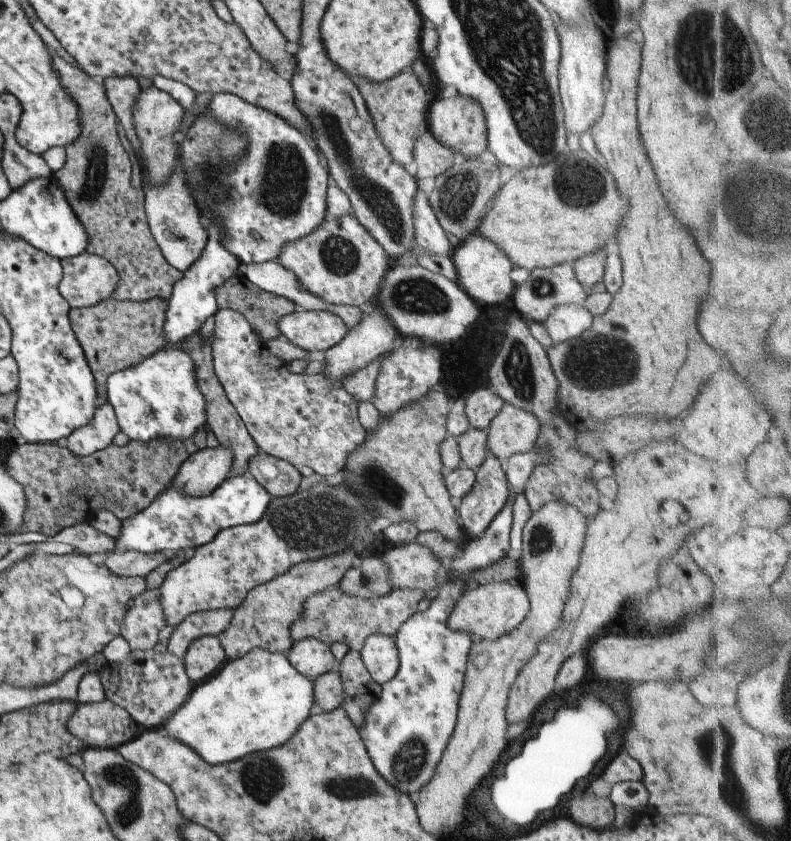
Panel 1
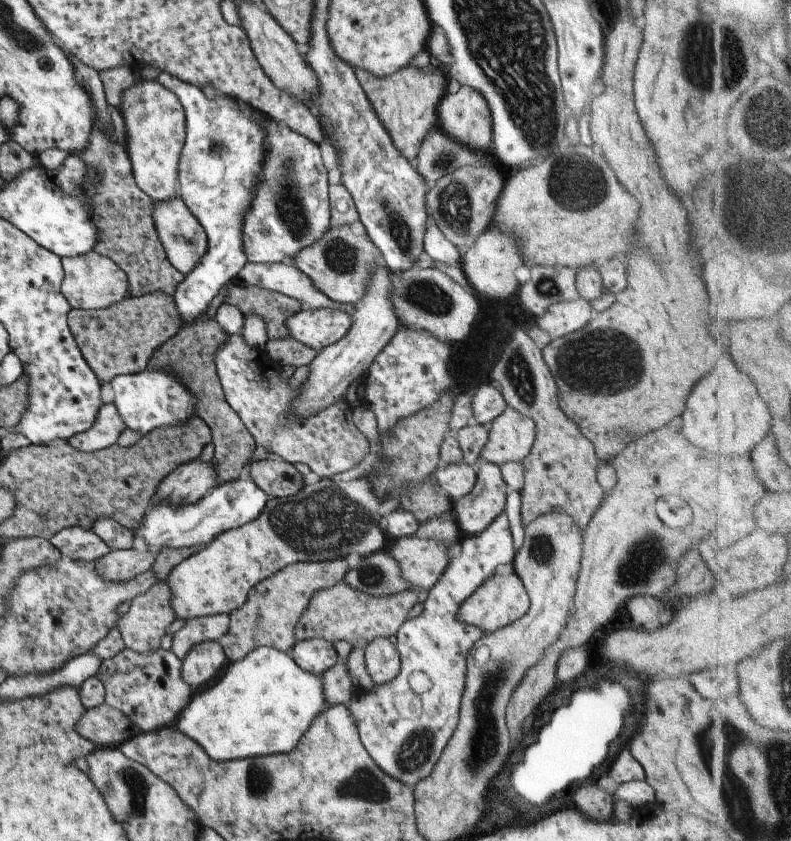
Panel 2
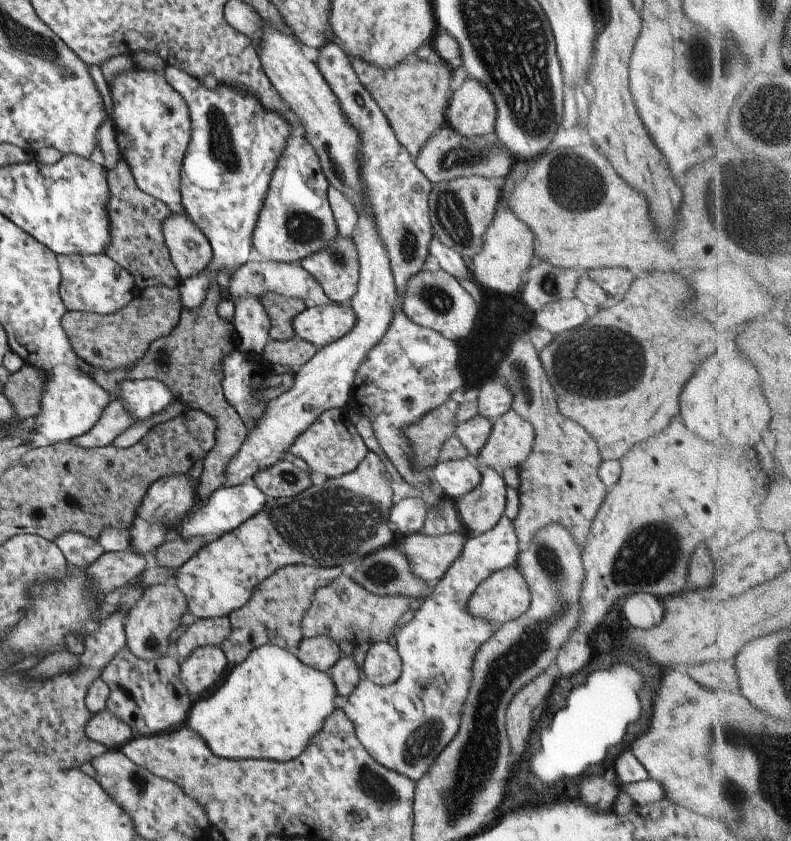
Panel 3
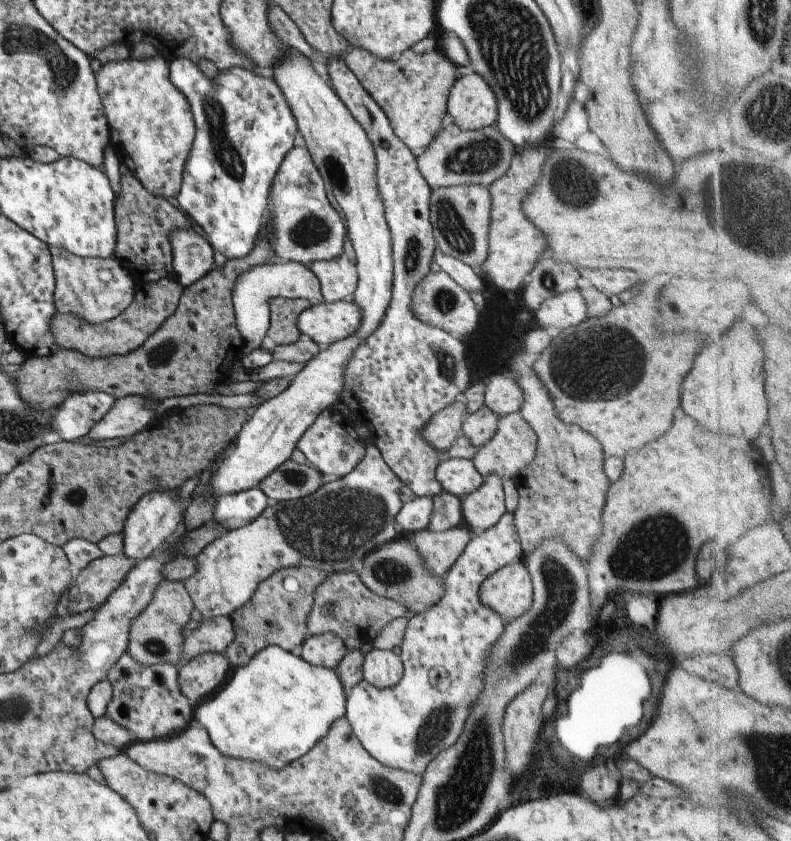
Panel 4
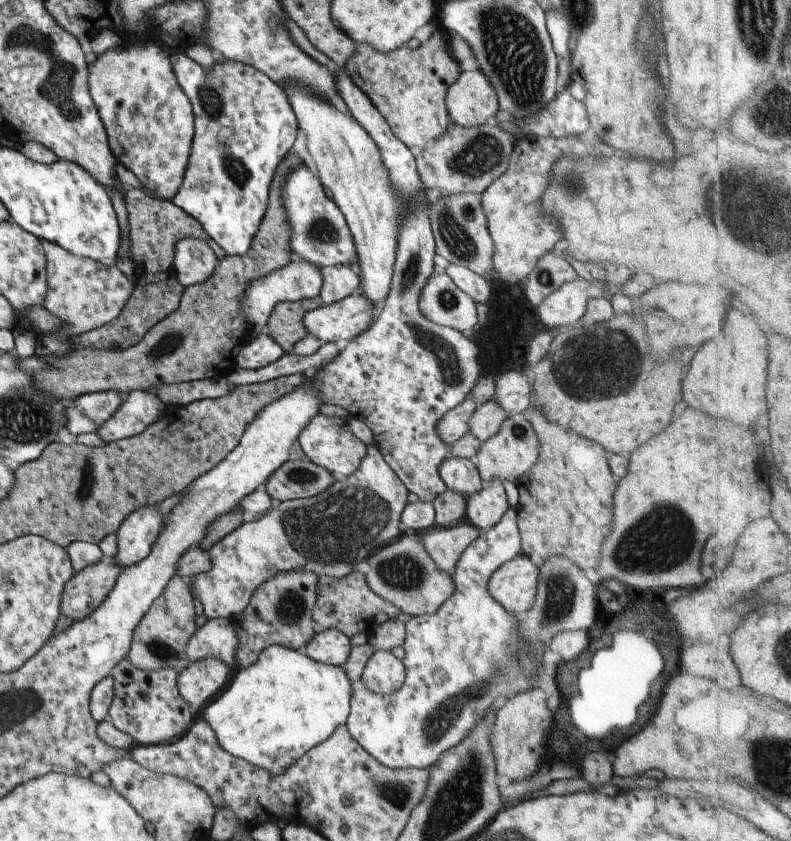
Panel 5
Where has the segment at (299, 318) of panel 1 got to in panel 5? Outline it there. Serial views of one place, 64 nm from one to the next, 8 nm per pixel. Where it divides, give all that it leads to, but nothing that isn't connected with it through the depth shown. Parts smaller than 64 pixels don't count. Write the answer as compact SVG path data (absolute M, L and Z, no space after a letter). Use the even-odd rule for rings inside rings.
M356 292L338 302L308 311L302 322L308 335L316 337L321 344L342 345L370 328L373 309L374 305Z

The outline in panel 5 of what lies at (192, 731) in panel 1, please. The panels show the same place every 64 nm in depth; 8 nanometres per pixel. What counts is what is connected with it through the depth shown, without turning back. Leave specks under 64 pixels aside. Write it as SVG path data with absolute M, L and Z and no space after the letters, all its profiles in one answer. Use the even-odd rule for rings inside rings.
M270 645L259 652L250 666L234 669L227 686L218 692L212 701L207 702L198 716L209 724L221 750L267 770L269 776L280 776L281 772L285 772L293 762L308 752L309 748L323 742L337 726L346 724L352 688L343 667L313 662L302 650Z

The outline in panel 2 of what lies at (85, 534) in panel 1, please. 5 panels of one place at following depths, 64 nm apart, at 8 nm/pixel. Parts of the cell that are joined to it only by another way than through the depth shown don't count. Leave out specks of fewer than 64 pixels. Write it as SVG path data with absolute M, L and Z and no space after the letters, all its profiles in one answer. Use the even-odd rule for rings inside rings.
M67 527L56 532L50 543L70 561L81 561L93 564L95 560L110 551L93 531L79 527Z

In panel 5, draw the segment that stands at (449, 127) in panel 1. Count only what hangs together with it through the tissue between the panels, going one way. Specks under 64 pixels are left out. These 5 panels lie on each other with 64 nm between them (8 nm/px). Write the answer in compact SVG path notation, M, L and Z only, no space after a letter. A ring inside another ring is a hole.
M479 69L462 72L449 86L444 104L452 123L463 128L490 123L498 117L496 94Z

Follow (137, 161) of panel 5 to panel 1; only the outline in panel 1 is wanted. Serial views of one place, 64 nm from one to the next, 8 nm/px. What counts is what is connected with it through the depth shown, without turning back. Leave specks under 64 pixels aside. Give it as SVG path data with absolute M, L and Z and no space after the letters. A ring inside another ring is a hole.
M153 85L138 89L132 110L132 123L140 150L140 182L147 187L164 185L178 164L178 146L181 138L178 130L183 122L183 114L184 110L168 92Z

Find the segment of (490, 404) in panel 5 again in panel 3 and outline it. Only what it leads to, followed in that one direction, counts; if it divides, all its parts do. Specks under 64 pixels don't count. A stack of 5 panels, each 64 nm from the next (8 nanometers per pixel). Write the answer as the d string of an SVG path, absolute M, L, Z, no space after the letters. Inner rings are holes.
M475 413L470 419L457 424L454 428L454 435L468 450L468 455L476 456L485 444L491 429L492 421L479 413Z

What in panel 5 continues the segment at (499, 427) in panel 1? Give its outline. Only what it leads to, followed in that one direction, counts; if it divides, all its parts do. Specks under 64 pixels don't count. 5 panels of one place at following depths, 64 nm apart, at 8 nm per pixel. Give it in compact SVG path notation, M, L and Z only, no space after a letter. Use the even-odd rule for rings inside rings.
M516 413L507 416L497 434L479 446L472 462L478 471L480 480L485 485L494 479L501 482L518 483L536 464L539 448L537 436L526 414Z

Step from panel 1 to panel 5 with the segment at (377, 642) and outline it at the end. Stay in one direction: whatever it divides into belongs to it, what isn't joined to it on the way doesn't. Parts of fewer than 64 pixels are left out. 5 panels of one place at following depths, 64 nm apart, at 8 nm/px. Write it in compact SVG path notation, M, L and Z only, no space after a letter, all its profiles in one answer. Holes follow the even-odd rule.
M373 650L359 676L359 684L377 694L391 694L403 683L405 664L390 651Z

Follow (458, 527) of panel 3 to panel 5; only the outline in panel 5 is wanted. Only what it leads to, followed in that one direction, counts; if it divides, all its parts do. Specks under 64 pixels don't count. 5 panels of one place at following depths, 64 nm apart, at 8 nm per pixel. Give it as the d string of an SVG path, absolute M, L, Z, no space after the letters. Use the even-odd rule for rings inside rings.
M446 489L432 501L434 527L448 528L465 520L466 498L460 493Z

